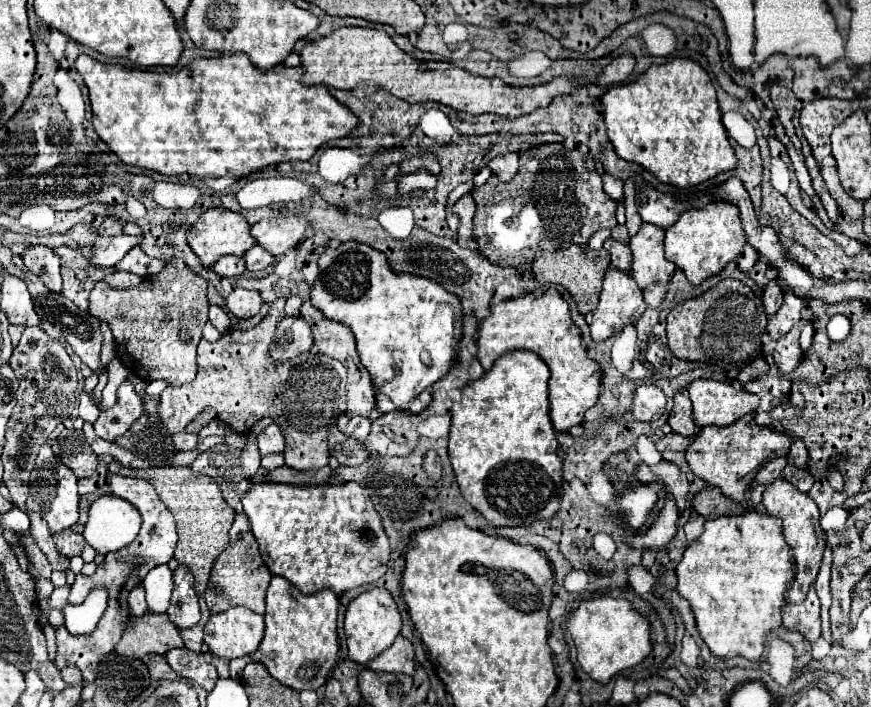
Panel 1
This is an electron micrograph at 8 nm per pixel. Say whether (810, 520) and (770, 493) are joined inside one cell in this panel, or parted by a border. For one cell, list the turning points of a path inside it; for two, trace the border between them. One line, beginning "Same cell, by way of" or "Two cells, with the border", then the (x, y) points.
Same cell, by way of (807, 522), (796, 511)

